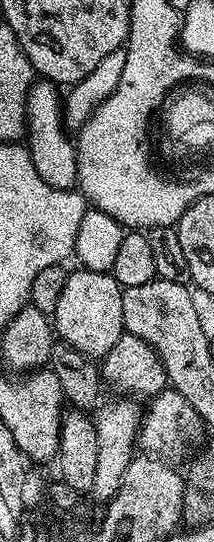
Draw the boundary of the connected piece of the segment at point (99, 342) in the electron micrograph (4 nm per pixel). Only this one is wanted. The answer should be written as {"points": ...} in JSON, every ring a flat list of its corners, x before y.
{"points":[[85,267,78,271,72,271,67,277,65,290,53,314,54,331,58,339,73,350,92,358,102,358,117,346,117,338,121,338,125,331,121,306,123,288,111,272,90,272]]}

